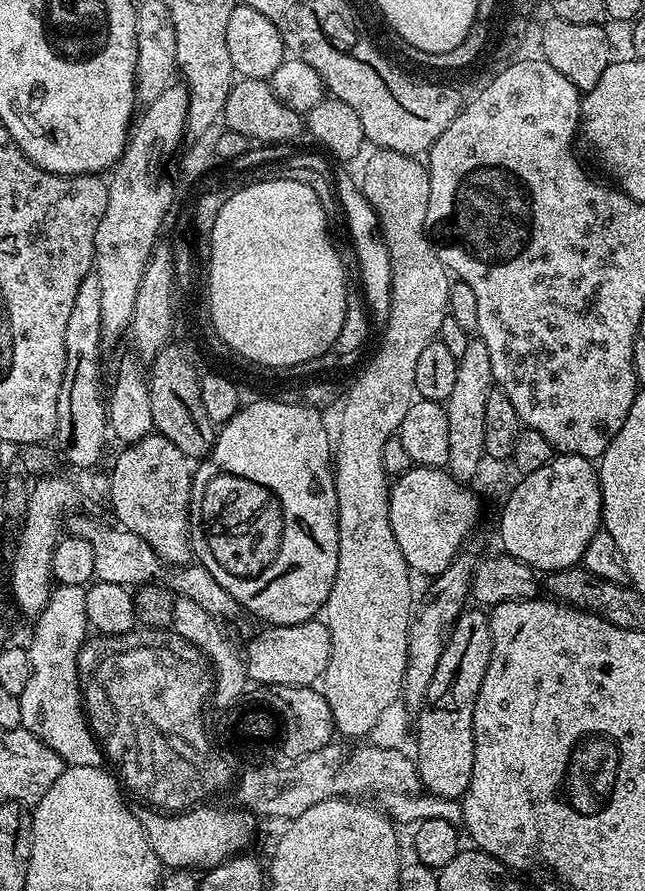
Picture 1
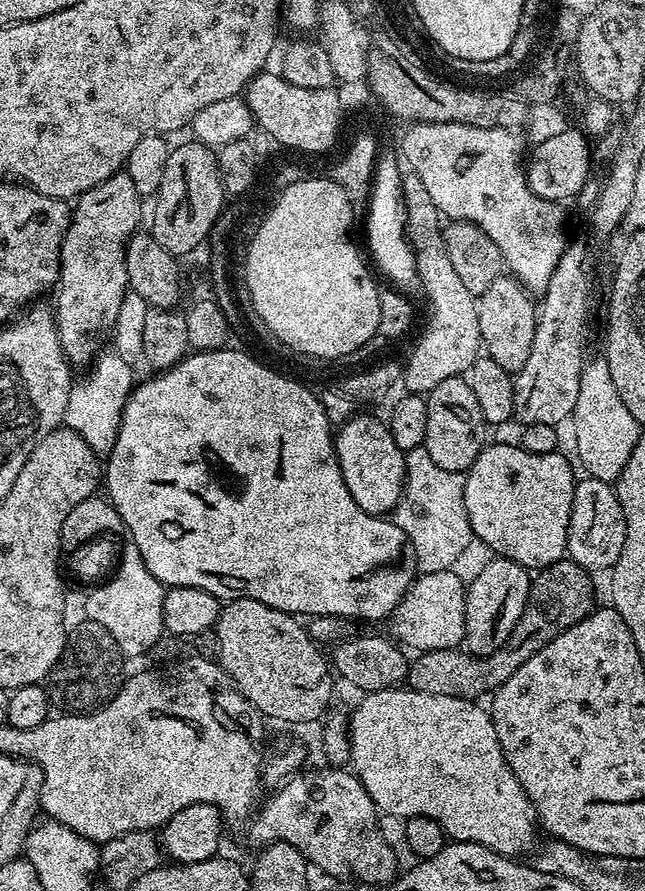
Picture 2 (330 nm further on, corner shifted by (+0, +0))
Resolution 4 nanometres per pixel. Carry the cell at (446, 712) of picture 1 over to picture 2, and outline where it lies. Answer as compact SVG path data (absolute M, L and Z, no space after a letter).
M493 558L490 564L480 571L478 578L466 584L466 630L463 647L473 656L494 654L510 638L510 630L522 618L522 610L528 601L532 576L529 569L518 562L503 558Z

